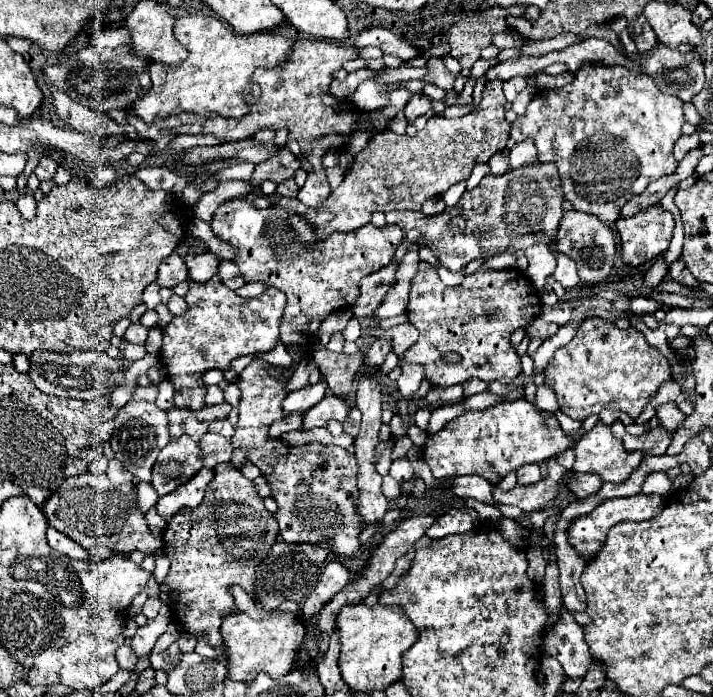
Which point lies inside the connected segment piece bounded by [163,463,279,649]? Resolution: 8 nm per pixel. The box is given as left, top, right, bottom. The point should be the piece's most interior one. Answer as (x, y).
(217, 545)

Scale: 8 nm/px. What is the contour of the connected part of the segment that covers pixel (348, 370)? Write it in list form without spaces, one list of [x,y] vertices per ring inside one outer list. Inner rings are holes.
[[[319,349],[313,353],[313,361],[327,379],[327,385],[333,395],[347,399],[347,395],[353,389],[355,375],[363,363],[363,353],[357,355],[345,355],[345,353],[333,353],[329,349]]]

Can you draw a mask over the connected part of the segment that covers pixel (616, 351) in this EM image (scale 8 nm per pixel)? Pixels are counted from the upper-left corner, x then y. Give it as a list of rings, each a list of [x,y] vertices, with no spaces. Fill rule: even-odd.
[[[593,317],[583,321],[571,343],[555,351],[545,367],[545,377],[553,381],[559,409],[571,419],[585,421],[603,409],[621,409],[631,419],[637,419],[661,383],[669,381],[671,363],[635,327],[617,329],[611,321]]]

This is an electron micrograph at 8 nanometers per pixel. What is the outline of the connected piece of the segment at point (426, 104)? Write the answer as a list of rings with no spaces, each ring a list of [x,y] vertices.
[[[415,95],[415,97],[407,103],[407,107],[405,107],[405,117],[407,117],[409,123],[413,123],[419,115],[425,115],[429,109],[431,109],[431,101],[429,101],[427,97]]]

